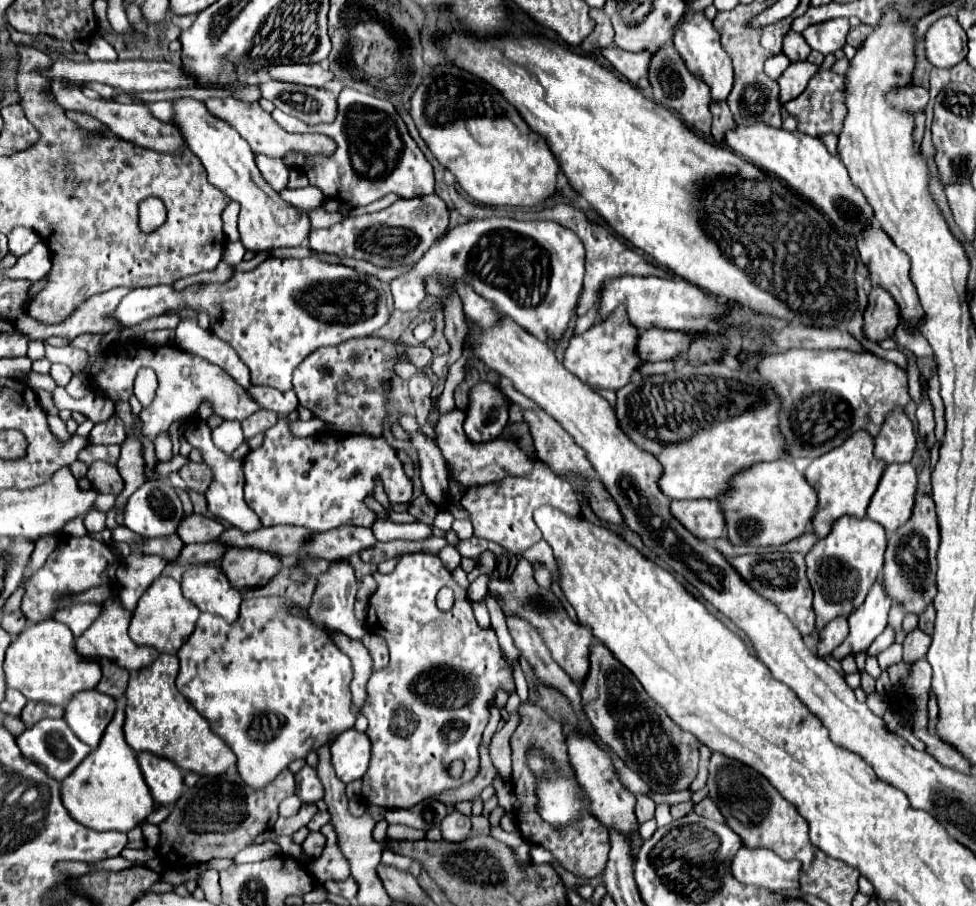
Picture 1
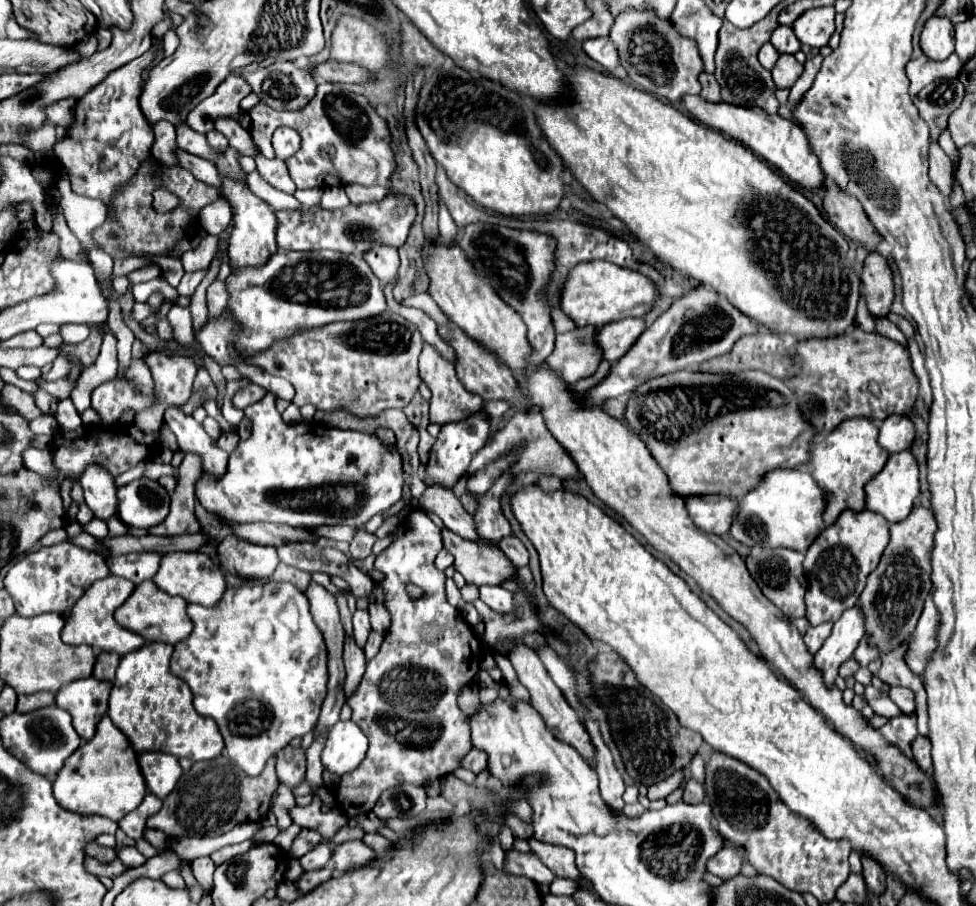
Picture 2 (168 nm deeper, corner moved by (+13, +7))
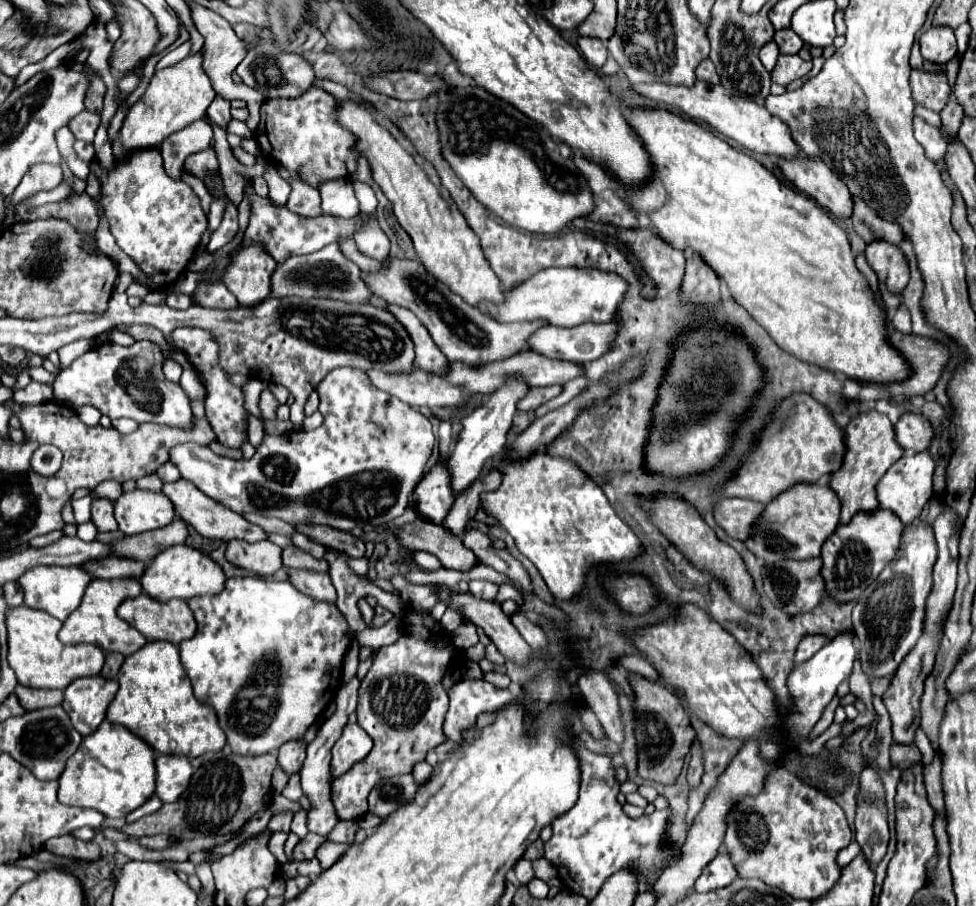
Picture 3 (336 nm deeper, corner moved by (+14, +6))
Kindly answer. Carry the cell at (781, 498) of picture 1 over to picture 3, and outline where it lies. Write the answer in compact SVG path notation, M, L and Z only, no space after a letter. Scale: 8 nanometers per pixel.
M795 483L765 505L761 517L753 525L745 547L767 563L779 559L809 559L819 557L821 543L835 531L839 523L839 499L827 485Z

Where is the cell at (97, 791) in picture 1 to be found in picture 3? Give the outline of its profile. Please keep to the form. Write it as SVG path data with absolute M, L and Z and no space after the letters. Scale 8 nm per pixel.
M103 721L101 727L97 727L97 731L93 735L83 739L77 753L67 759L65 771L59 777L57 797L65 805L91 807L111 819L127 817L131 811L141 807L153 795L153 759L155 759L155 751L143 739L137 739L137 735L133 735L125 727L117 727L109 721Z

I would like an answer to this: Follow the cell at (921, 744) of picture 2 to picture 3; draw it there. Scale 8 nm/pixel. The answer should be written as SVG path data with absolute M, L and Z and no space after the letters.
M893 743L891 747L891 763L899 769L909 769L915 765L921 765L921 751L915 745L901 745L901 743Z

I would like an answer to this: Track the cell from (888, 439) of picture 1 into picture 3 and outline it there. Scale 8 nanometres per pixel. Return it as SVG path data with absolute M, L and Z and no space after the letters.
M903 413L895 423L895 439L899 447L905 451L925 451L929 447L931 437L931 423L919 413Z

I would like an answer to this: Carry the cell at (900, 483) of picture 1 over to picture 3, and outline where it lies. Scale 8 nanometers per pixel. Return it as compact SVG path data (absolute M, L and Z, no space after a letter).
M927 451L903 455L897 463L893 463L889 467L889 471L877 483L879 507L893 511L901 519L903 525L913 523L919 517L919 513L925 507L925 503L929 503L929 499L933 495L933 487L931 487L933 469L935 469L935 463L933 463L933 459L931 459L931 455Z

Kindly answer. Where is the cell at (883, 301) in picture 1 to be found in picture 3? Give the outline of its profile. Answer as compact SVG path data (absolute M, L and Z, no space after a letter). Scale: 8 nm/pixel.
M875 241L867 245L865 257L869 267L877 273L877 279L885 283L887 291L893 295L901 295L909 281L909 267L901 249L885 241Z

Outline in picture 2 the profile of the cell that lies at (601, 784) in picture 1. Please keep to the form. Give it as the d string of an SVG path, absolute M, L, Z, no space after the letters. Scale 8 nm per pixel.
M516 642L514 648L510 648L510 652L508 652L508 660L512 662L512 666L514 666L516 674L518 674L518 680L528 688L528 692L530 692L530 704L542 714L546 726L550 726L552 732L558 734L558 738L560 738L562 742L566 742L566 744L574 746L576 750L580 750L580 754L582 754L586 760L590 760L590 764L594 764L596 750L594 750L594 746L592 746L592 742L590 742L590 736L588 736L588 732L586 732L586 728L584 728L584 724L582 724L578 712L566 702L566 698L562 696L560 688L552 682L552 678L548 676L544 664L540 662L538 654L536 654L532 648L528 648L526 644Z

